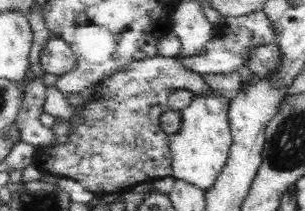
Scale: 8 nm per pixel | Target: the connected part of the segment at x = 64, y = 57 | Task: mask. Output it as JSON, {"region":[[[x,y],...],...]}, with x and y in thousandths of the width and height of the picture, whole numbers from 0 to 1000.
{"region":[[[174,166],[157,185],[128,256],[138,336],[197,355],[230,336],[246,303],[246,261],[223,204]]]}

